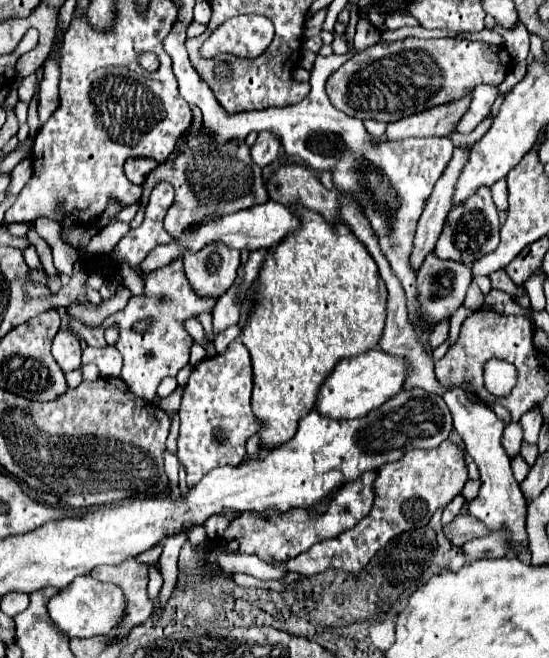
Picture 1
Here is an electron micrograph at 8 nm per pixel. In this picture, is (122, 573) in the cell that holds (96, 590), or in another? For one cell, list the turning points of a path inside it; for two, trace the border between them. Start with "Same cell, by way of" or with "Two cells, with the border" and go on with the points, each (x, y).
Two cells, with the border (90, 574), (94, 579), (114, 583), (123, 591), (125, 609), (122, 620), (117, 624), (115, 631)

